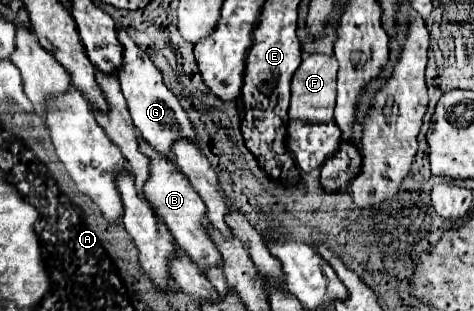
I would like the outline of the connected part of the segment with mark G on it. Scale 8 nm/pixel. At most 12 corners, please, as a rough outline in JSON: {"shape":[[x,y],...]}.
{"shape":[[118,26],[118,80],[132,122],[172,160],[172,144],[196,144],[186,112],[148,54]]}

